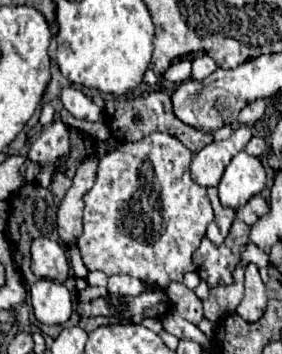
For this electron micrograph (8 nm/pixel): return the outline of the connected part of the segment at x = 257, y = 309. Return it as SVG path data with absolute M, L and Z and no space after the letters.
M254 264L246 266L246 280L244 280L244 300L238 304L238 314L248 320L256 322L266 308L266 288Z

